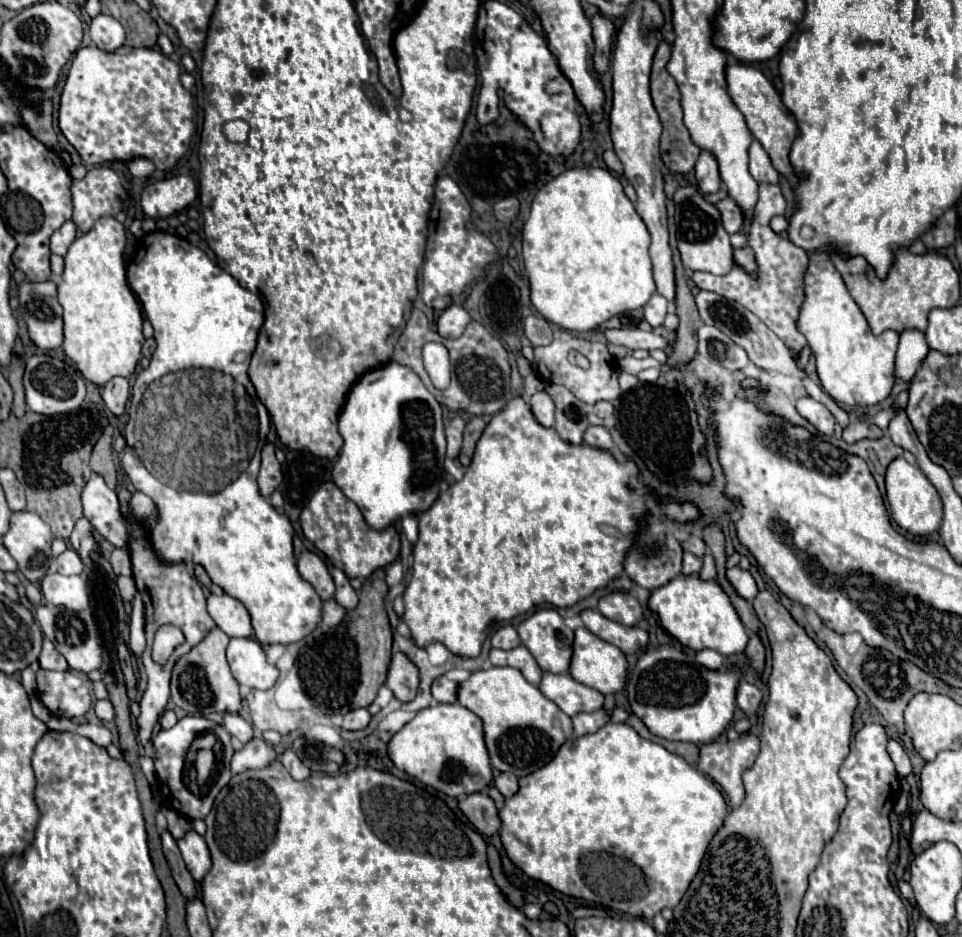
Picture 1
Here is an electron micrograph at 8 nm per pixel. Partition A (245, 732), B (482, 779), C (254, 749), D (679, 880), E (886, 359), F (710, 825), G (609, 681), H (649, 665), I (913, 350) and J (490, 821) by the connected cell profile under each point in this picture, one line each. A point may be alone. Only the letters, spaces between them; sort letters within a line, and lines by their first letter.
A
B
C
D F
E
G
H
I
J

